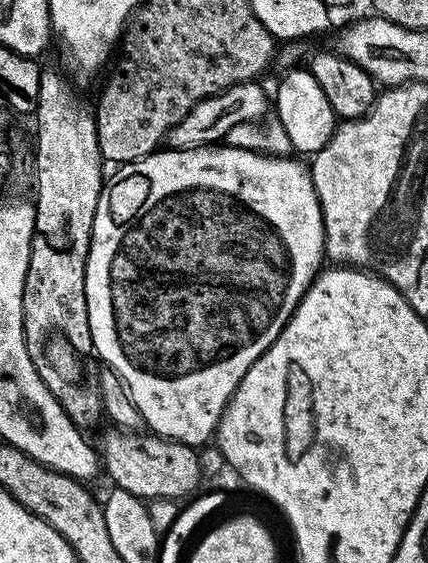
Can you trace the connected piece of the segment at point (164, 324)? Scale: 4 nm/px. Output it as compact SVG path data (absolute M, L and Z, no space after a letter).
M210 144L199 146L195 150L171 150L168 148L158 149L156 152L147 155L146 158L139 158L135 162L127 162L116 167L113 179L106 181L101 187L99 204L95 208L95 220L93 221L93 231L91 232L91 244L89 245L89 255L87 256L87 268L85 269L85 295L87 296L87 320L91 328L91 340L93 341L94 351L102 363L108 369L121 378L122 384L130 394L130 400L133 401L135 408L142 414L144 425L152 433L159 434L163 438L170 438L173 442L182 442L185 446L201 448L205 441L212 439L217 433L217 423L221 421L221 413L225 410L225 405L229 403L233 393L237 390L237 385L243 380L247 368L263 356L267 348L283 332L287 320L295 312L299 300L307 292L309 285L313 283L319 271L322 269L325 252L325 222L321 219L321 206L317 203L317 193L313 187L313 176L308 165L305 166L296 157L278 157L271 153L257 153L253 150L244 150L243 147L233 147L226 144Z

